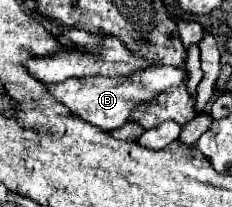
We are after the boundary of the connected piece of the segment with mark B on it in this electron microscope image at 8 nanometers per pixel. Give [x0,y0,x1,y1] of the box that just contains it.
[46,66,188,130]

